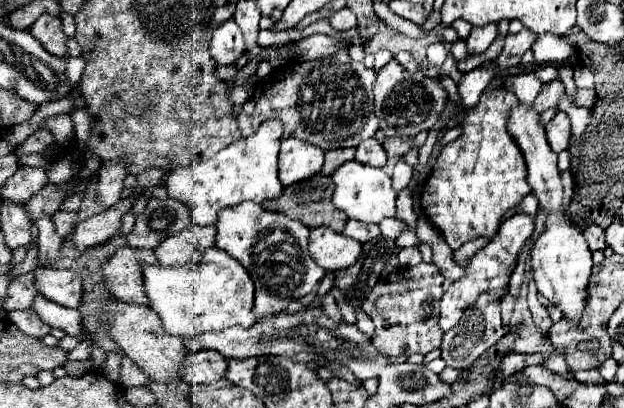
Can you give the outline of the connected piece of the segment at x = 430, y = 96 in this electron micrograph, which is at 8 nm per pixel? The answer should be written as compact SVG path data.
M396 59L378 71L374 85L374 113L380 119L380 129L386 137L414 137L420 131L432 129L446 101L446 91L436 79L406 71Z

